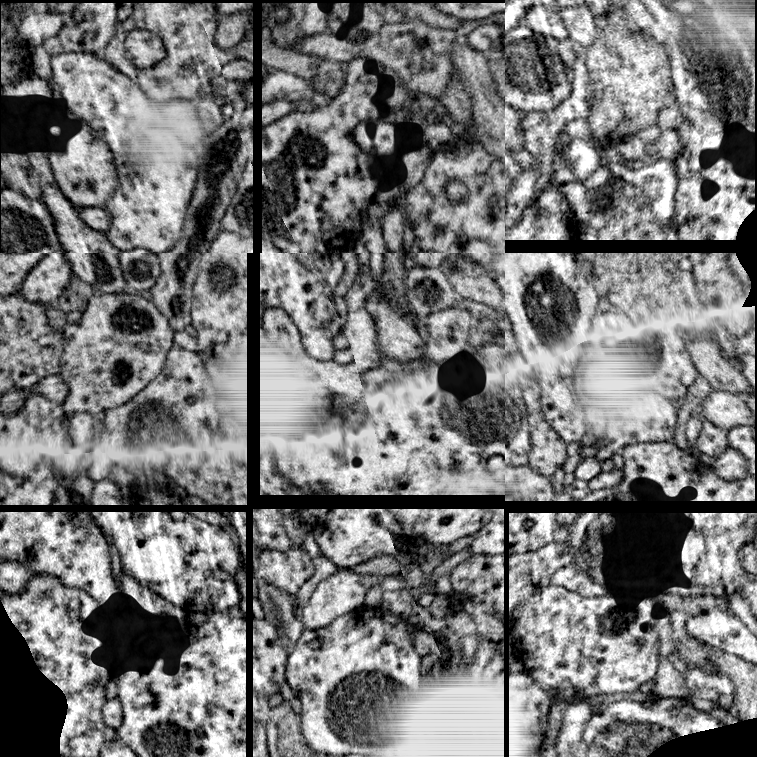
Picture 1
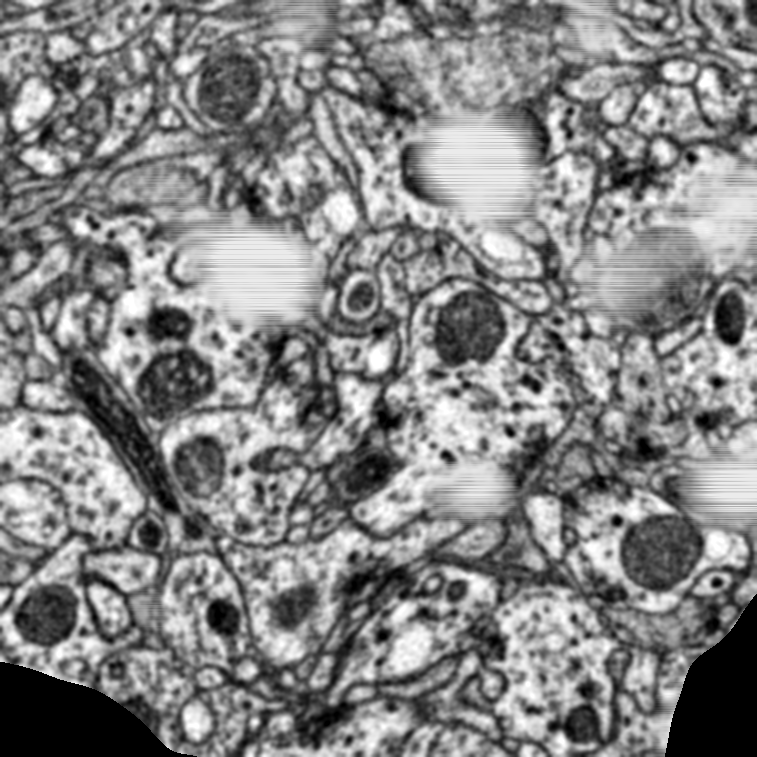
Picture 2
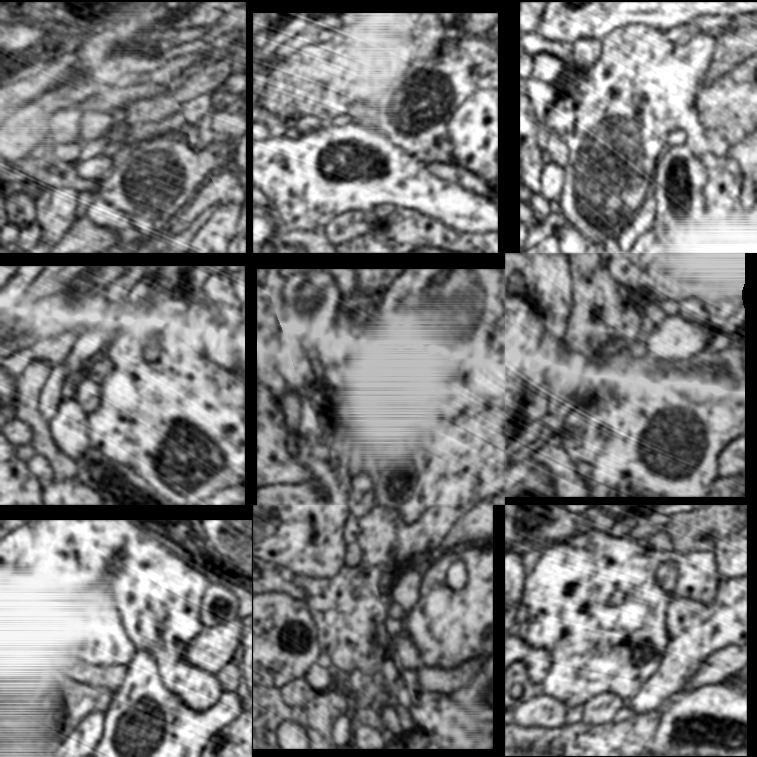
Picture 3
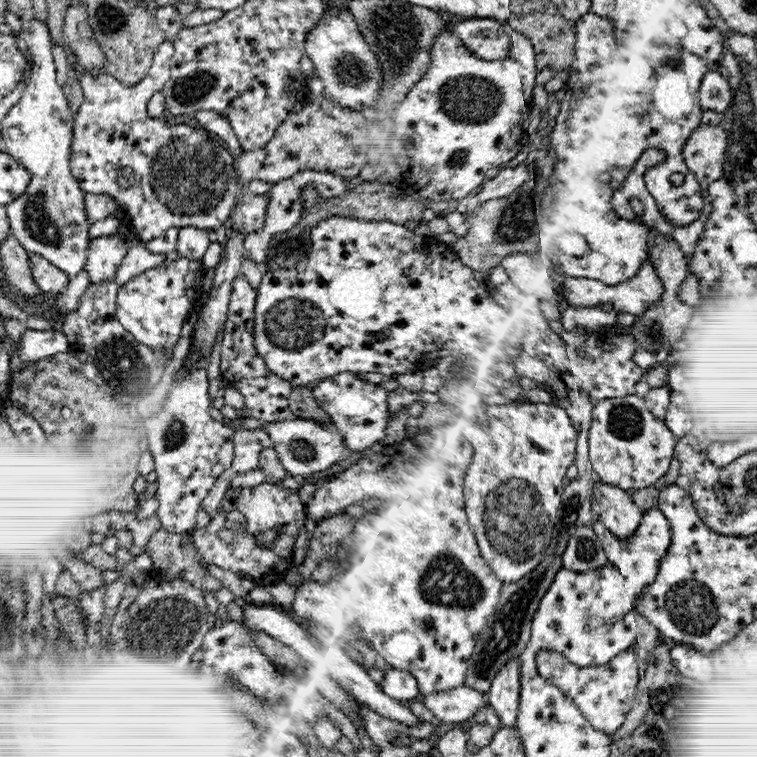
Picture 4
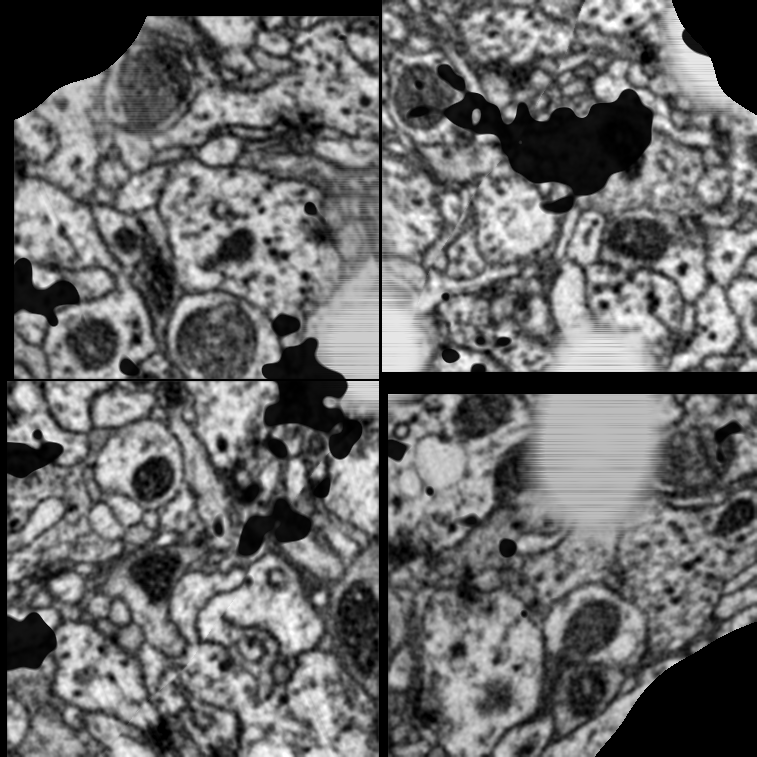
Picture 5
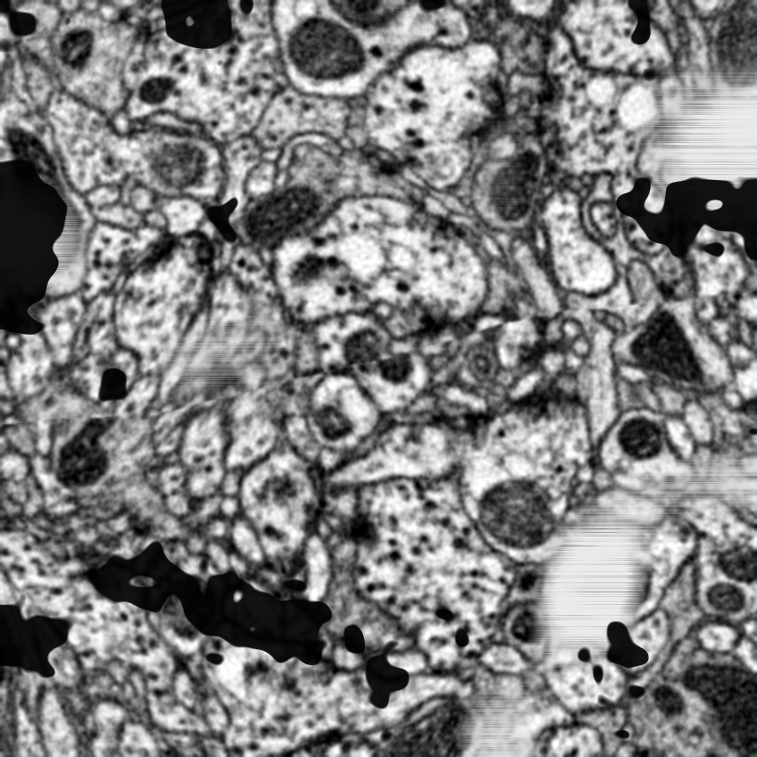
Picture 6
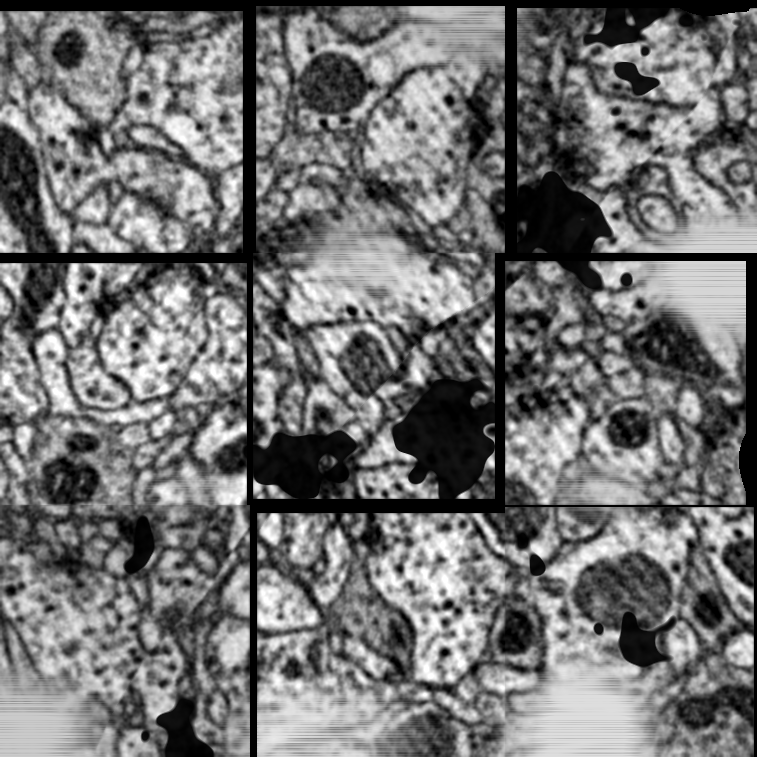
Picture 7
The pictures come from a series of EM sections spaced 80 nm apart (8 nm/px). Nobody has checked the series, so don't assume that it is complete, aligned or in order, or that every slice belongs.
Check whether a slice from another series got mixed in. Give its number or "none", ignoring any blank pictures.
none

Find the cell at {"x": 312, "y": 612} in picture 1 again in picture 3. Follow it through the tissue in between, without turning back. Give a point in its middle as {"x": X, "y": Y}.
{"x": 574, "y": 491}

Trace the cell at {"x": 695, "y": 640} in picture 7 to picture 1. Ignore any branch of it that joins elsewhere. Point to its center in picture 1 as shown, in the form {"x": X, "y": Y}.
{"x": 82, "y": 165}

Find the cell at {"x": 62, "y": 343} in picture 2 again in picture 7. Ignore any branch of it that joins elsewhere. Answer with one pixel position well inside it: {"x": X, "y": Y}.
{"x": 497, "y": 678}

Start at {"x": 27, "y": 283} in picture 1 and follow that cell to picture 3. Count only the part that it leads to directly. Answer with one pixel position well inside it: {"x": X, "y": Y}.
{"x": 158, "y": 596}

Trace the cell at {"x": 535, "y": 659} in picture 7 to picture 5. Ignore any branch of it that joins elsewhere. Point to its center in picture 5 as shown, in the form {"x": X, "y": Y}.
{"x": 123, "y": 235}

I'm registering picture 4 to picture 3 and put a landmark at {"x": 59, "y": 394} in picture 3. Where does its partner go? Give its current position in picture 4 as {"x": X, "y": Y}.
{"x": 408, "y": 711}

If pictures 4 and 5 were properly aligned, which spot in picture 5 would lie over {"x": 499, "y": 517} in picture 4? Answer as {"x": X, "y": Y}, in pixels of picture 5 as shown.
{"x": 232, "y": 329}

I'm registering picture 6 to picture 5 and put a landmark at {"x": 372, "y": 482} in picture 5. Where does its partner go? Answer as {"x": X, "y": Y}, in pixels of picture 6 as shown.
{"x": 445, "y": 278}

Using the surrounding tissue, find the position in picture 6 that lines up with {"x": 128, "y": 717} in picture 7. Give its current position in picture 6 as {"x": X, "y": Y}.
{"x": 130, "y": 711}

